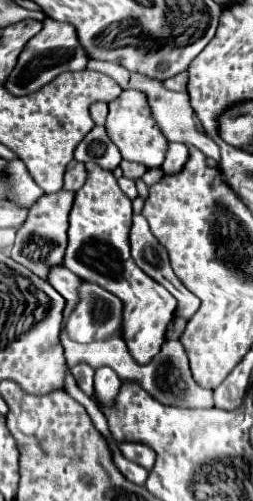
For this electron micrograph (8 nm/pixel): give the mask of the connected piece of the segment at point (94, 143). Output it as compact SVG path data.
M93 127L83 141L79 143L79 147L75 149L75 159L77 161L93 161L97 165L101 165L103 169L115 169L121 163L121 153L115 147L115 143L107 137L105 127Z

